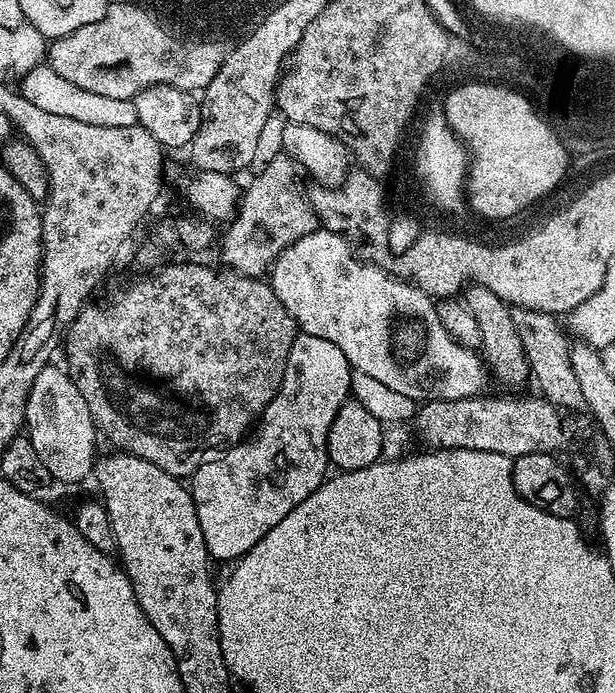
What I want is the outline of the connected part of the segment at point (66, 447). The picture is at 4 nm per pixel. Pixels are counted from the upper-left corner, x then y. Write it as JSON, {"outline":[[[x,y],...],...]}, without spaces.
{"outline":[[[51,364],[43,368],[31,386],[27,396],[24,423],[26,435],[34,446],[38,458],[47,468],[52,469],[53,481],[76,484],[79,480],[89,479],[98,459],[96,440],[98,429],[90,414],[90,406],[74,385],[72,377],[63,368]]]}

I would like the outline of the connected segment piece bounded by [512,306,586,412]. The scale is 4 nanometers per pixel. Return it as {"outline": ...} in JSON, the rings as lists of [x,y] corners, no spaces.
{"outline":[[[535,307],[512,308],[514,330],[518,330],[518,338],[522,338],[522,350],[528,359],[529,373],[540,388],[541,397],[549,401],[561,411],[581,410],[586,408],[582,390],[574,368],[570,363],[571,341],[565,329],[556,322],[557,317],[549,311],[534,310]]]}

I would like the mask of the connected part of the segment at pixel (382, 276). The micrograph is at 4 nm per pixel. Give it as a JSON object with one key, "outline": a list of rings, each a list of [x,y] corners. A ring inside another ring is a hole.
{"outline":[[[317,230],[306,234],[302,238],[298,238],[298,242],[288,245],[282,255],[278,259],[272,261],[270,269],[270,283],[274,294],[278,294],[278,298],[282,302],[282,306],[286,306],[286,310],[294,318],[297,329],[306,334],[314,334],[318,338],[326,338],[330,342],[334,342],[334,346],[338,346],[338,350],[342,350],[342,354],[346,354],[349,364],[361,377],[368,377],[374,382],[381,384],[382,388],[389,388],[397,391],[398,394],[405,395],[417,402],[427,402],[430,400],[461,400],[467,396],[479,396],[485,391],[484,376],[486,380],[486,365],[479,355],[473,349],[463,348],[458,342],[454,342],[454,338],[450,338],[450,334],[446,334],[446,330],[442,327],[442,322],[438,322],[438,310],[436,309],[437,301],[428,296],[421,289],[416,288],[415,284],[409,283],[405,279],[392,276],[388,272],[384,272],[378,265],[366,260],[361,260],[356,255],[351,244],[339,236],[336,232],[327,230]]]}

